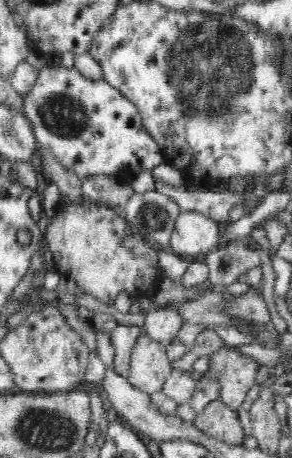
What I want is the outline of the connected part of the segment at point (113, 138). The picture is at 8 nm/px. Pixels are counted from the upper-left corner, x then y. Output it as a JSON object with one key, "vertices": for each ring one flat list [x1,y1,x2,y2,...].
{"vertices":[[61,66,43,67,37,70,36,80,34,80,30,90,23,97,24,99,24,110,23,112,32,121,33,129,40,147,48,152,52,153,66,168,73,170,76,174,79,174,83,179,88,176,96,174,111,174,119,177,125,170,133,170,134,172,139,171,150,171,155,166,163,162,163,154,160,145,156,142,156,139,148,132,146,125,144,124,142,115,138,110,129,102,122,94,106,81,101,79,87,79,76,69,76,67,66,68]]}

